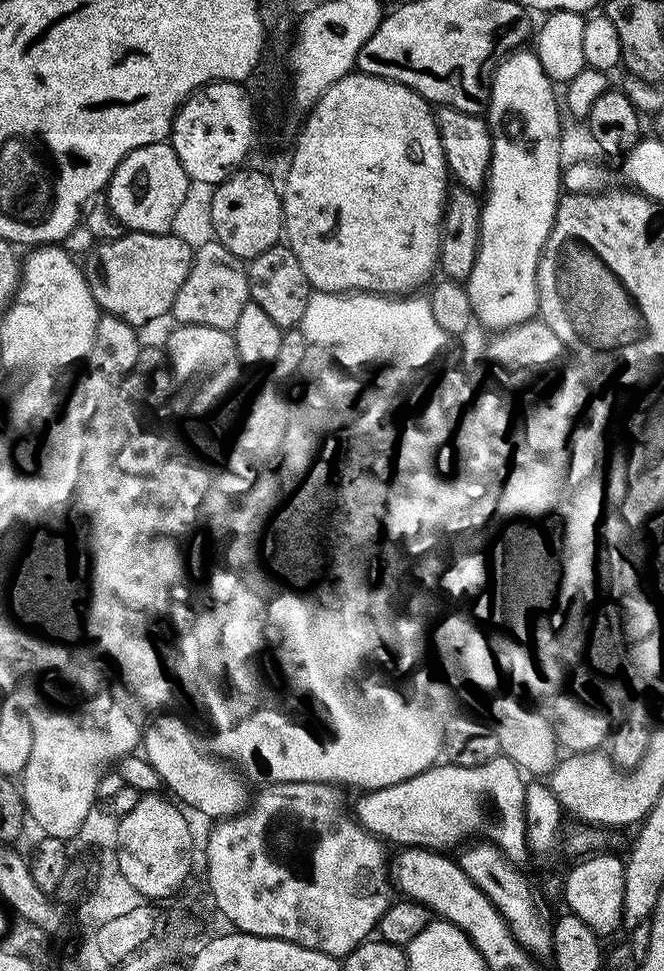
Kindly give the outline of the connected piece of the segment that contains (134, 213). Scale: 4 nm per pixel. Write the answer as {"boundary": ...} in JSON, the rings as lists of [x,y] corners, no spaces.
{"boundary":[[[171,143],[142,146],[117,166],[108,182],[106,203],[125,229],[164,234],[172,227],[174,214],[186,197],[188,184],[186,170],[182,170],[182,162],[178,162],[178,154],[174,154]]]}

